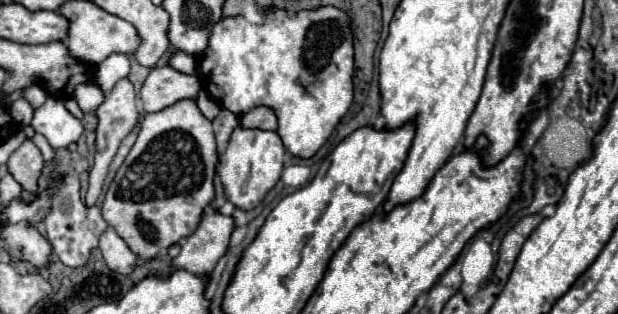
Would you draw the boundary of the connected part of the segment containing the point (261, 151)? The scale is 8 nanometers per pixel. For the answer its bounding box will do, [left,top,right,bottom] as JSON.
[217,127,285,209]

